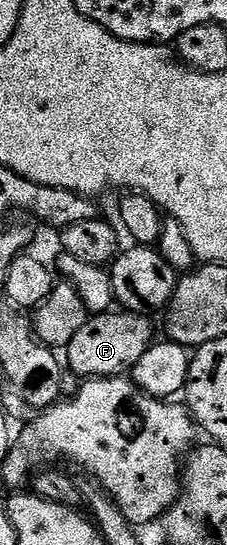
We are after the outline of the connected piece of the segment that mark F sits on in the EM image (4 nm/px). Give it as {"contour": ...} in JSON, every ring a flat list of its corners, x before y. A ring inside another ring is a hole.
{"contour":[[114,313,90,314,84,328,80,328,76,336,72,336,65,348,65,365,82,380,120,378,129,375,136,368,140,356,144,356,144,352,148,352,148,348,156,341,154,326,146,314]]}

